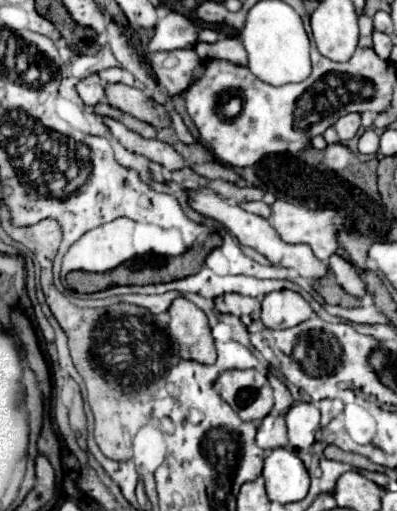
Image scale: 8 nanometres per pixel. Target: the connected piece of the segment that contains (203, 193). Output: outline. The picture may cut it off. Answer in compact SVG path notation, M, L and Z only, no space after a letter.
M194 188L194 190L188 190L188 204L190 204L190 208L196 210L198 214L220 222L242 246L250 246L250 248L258 250L258 252L264 254L272 264L284 266L284 268L294 268L302 278L308 278L308 280L316 280L316 278L322 278L322 276L326 274L326 264L314 256L314 252L310 250L310 246L306 246L306 244L286 244L286 242L278 236L278 232L274 232L274 228L270 226L270 222L268 222L266 218L242 210L238 204L232 204L232 202L224 200L224 198L218 196L216 192L212 192L212 190L208 190L208 188Z

